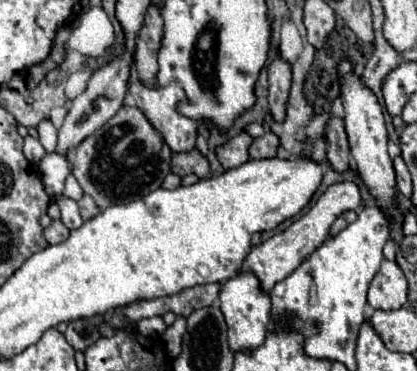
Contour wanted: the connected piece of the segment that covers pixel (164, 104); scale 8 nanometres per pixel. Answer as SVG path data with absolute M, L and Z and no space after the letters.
M136 80L136 82L130 84L130 94L134 96L136 106L152 122L152 126L164 136L164 140L172 148L172 152L188 152L190 148L194 148L196 138L198 138L198 134L200 134L200 130L204 126L202 126L200 120L186 118L186 116L182 116L178 112L178 104L180 102L186 102L186 94L182 92L182 88L178 84L170 84L170 86L164 86L164 88L160 88L160 86L158 88L148 88L140 80Z

